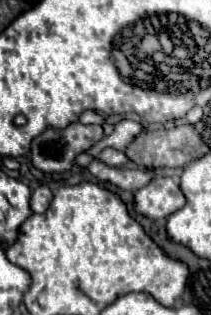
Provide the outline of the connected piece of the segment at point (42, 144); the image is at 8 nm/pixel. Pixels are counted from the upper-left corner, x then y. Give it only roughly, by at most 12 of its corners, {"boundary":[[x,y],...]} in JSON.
{"boundary":[[97,124],[47,128],[33,144],[33,166],[65,172],[103,140]]}

